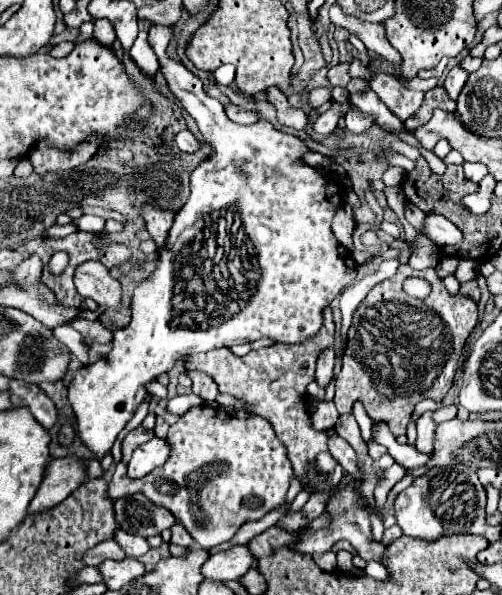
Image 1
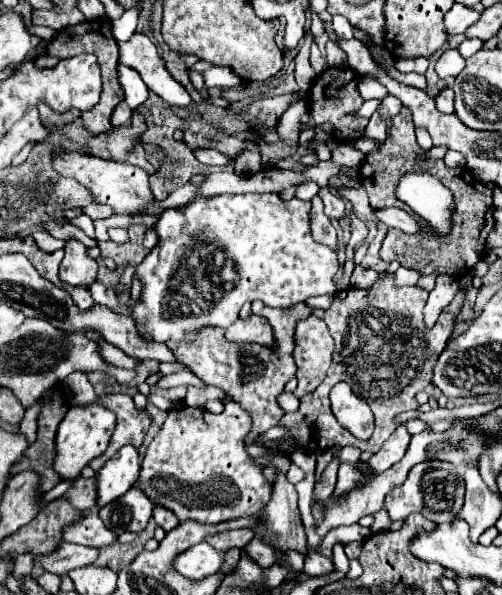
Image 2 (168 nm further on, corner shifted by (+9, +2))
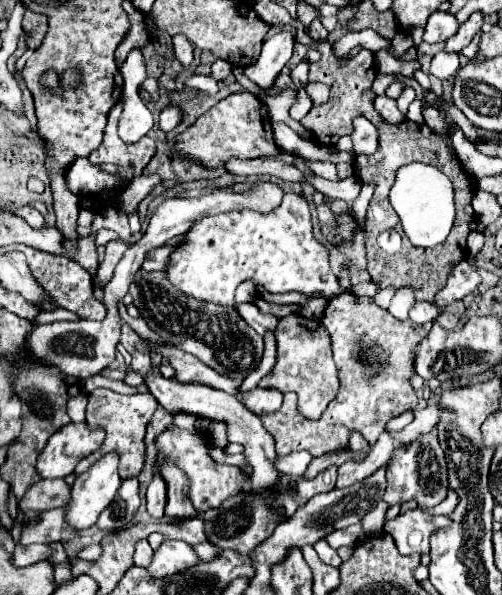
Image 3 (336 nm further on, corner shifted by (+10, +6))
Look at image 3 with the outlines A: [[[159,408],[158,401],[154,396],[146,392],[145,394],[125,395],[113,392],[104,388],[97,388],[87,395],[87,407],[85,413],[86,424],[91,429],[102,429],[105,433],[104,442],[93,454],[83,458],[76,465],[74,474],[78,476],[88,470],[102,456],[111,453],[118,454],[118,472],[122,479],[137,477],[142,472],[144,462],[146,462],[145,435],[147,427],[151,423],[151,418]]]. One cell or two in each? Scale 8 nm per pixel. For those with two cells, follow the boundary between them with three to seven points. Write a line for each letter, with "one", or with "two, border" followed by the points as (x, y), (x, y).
A: one

